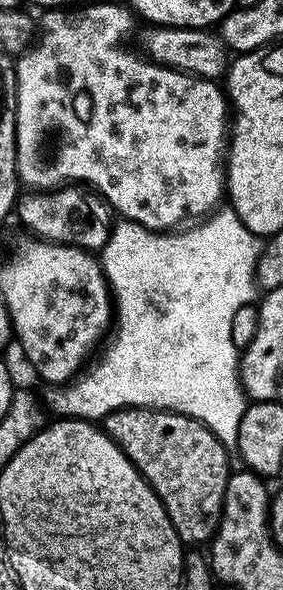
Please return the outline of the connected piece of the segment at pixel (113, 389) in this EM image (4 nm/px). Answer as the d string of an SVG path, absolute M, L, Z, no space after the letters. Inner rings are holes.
M230 208L216 209L210 216L196 221L186 228L176 229L174 232L150 230L141 224L126 220L116 221L111 227L109 240L103 245L101 261L103 263L103 274L107 278L108 286L111 287L113 306L117 311L117 325L110 335L109 341L102 347L101 353L82 373L66 384L55 384L48 389L51 391L48 392L47 396L45 395L46 409L52 415L55 413L55 416L60 419L82 418L94 423L98 423L107 414L112 414L115 410L127 410L131 406L137 406L145 410L171 410L174 414L184 414L190 418L197 419L198 422L202 422L204 426L207 426L215 433L217 440L221 440L221 444L227 449L228 455L238 455L237 428L241 428L241 416L247 411L249 399L239 376L241 352L233 344L233 315L237 313L237 308L252 305L256 301L255 269L257 268L260 249L260 235L254 234L249 228L245 228L245 224L237 216L237 212Z

